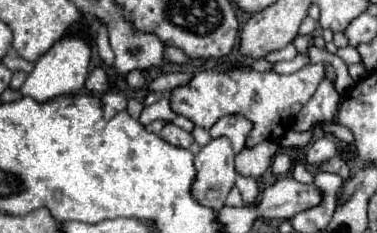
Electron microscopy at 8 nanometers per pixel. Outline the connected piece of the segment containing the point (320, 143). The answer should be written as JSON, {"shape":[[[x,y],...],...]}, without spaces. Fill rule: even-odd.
{"shape":[[[324,136],[310,145],[306,159],[310,165],[318,165],[328,161],[332,155],[336,155],[336,144],[332,139]]]}

